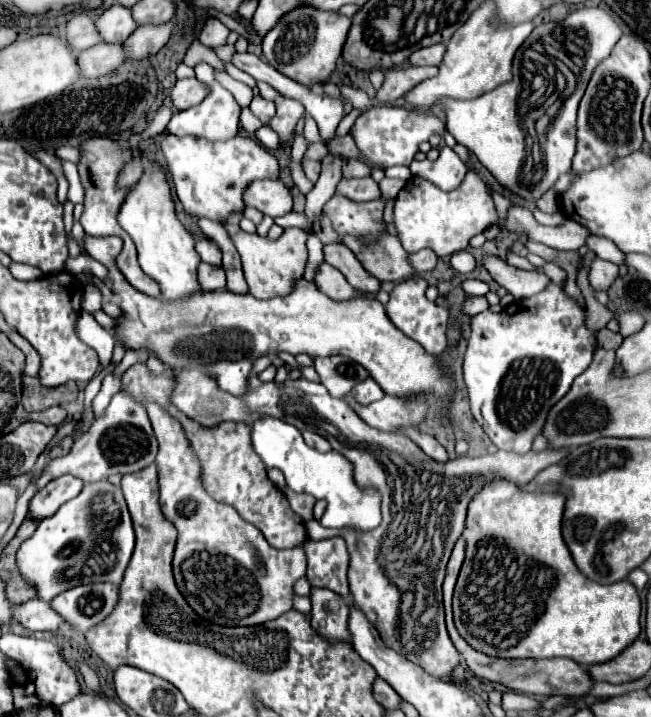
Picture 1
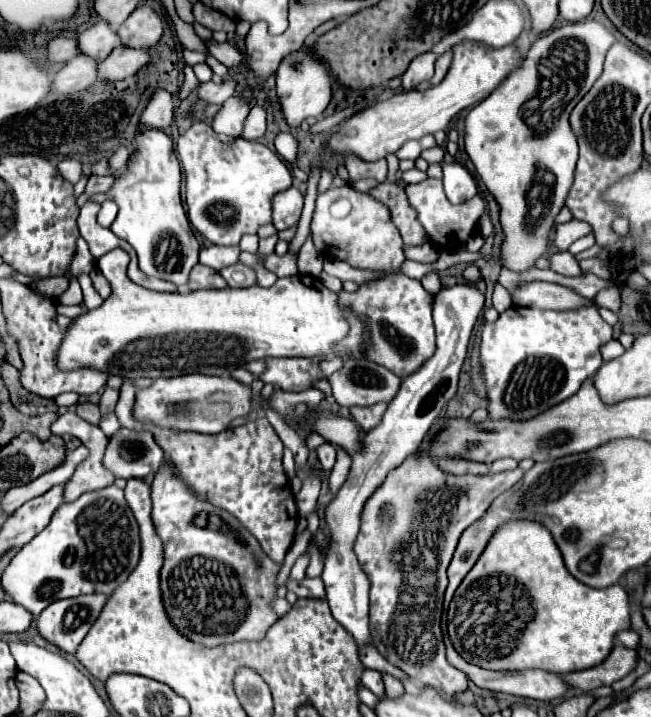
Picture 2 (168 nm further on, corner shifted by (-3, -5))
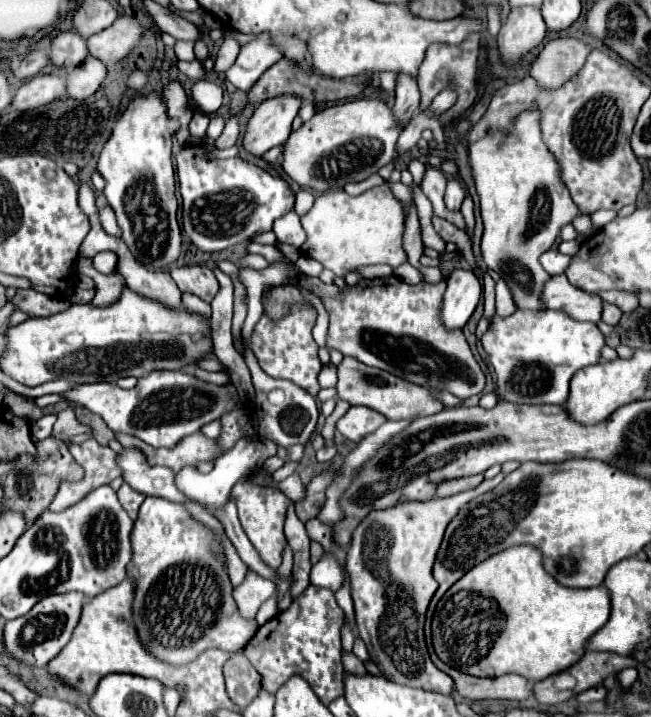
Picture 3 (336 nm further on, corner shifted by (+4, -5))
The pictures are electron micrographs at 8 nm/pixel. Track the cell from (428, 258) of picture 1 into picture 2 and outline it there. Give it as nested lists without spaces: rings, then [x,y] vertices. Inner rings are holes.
[[[351,185],[331,187],[329,191],[319,193],[311,221],[311,237],[319,237],[325,243],[325,255],[329,253],[347,261],[351,267],[393,273],[405,261],[401,235],[391,223],[387,207],[377,199],[371,199],[369,193],[361,193]]]

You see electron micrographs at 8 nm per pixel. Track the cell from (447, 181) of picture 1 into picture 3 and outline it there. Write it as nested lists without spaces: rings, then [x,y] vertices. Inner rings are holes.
[[[450,177],[450,179],[448,179],[448,185],[446,185],[446,195],[444,195],[446,207],[448,207],[450,211],[458,211],[460,205],[462,205],[462,201],[464,201],[464,197],[466,197],[466,191],[464,191],[460,179]]]

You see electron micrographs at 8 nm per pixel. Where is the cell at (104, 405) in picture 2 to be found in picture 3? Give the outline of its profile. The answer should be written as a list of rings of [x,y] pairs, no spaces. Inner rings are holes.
[[[68,407],[66,411],[58,413],[58,421],[54,425],[54,437],[62,439],[62,441],[68,441],[72,435],[79,435],[83,433],[92,432],[92,429],[86,425],[80,425],[74,417],[74,411]]]

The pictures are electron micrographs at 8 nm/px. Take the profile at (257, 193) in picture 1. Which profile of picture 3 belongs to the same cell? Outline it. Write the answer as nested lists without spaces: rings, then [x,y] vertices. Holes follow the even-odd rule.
[[[294,209],[288,211],[286,215],[282,215],[280,219],[276,219],[272,231],[276,233],[276,239],[280,243],[288,243],[288,245],[294,245],[294,247],[300,247],[306,239],[304,229],[300,225],[300,217]]]

